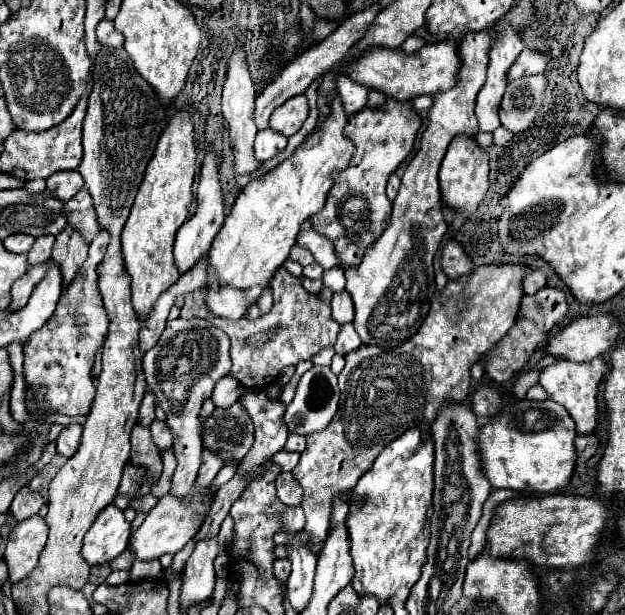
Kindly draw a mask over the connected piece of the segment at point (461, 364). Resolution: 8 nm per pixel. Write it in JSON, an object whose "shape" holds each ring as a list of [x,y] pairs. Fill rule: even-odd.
{"shape":[[[483,264],[475,268],[471,274],[449,280],[441,292],[435,292],[431,298],[431,308],[427,320],[423,320],[423,328],[407,340],[403,346],[393,350],[383,350],[379,346],[359,346],[351,356],[345,356],[345,368],[339,374],[341,402],[339,412],[331,420],[331,424],[317,434],[307,436],[307,448],[301,454],[299,464],[293,470],[293,476],[299,478],[303,488],[303,512],[307,518],[305,530],[311,534],[311,544],[315,552],[323,546],[323,540],[329,532],[329,514],[331,500],[335,494],[349,494],[357,480],[373,466],[379,452],[397,436],[401,436],[409,428],[419,428],[425,436],[429,436],[429,428],[435,420],[435,412],[443,400],[465,400],[471,386],[471,366],[509,332],[509,328],[517,320],[517,312],[523,298],[523,278],[529,274],[529,266],[525,264]]]}

